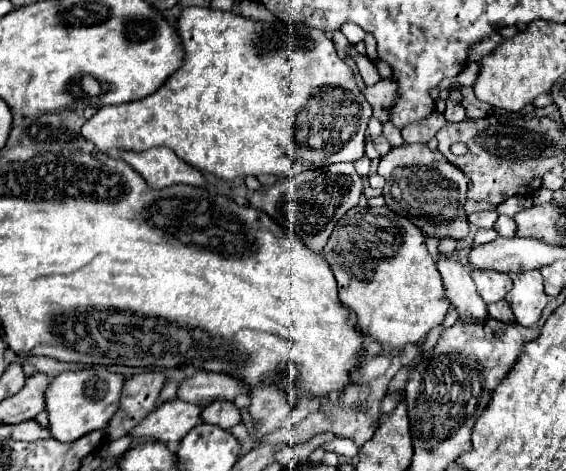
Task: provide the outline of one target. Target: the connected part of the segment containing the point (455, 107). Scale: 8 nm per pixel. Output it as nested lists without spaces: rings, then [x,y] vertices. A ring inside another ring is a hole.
[[[447,102],[447,110],[445,110],[445,114],[443,114],[443,116],[447,118],[447,122],[457,124],[457,122],[463,122],[463,120],[467,118],[467,112],[463,110],[463,106],[461,106],[461,104]]]

